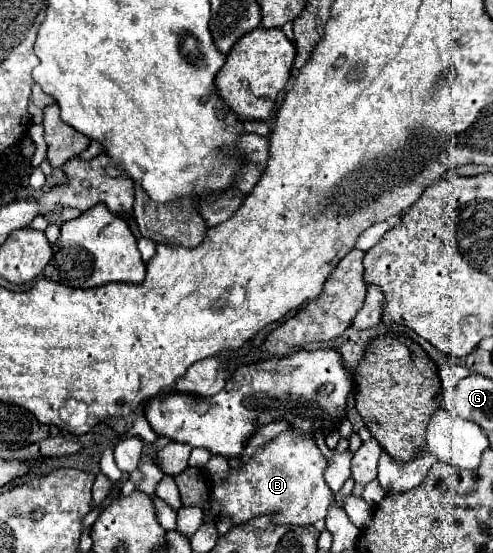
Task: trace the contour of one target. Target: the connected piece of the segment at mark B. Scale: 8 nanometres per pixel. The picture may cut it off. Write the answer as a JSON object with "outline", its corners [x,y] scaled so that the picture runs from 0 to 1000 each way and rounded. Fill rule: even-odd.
{"outline":[[[578,778],[525,810],[497,843],[465,850],[456,872],[432,879],[428,890],[448,908],[448,933],[465,933],[473,951],[533,929],[558,929],[558,948],[639,948],[663,933],[675,911],[675,890],[655,864],[659,846],[663,832],[635,788],[606,788]]]}

